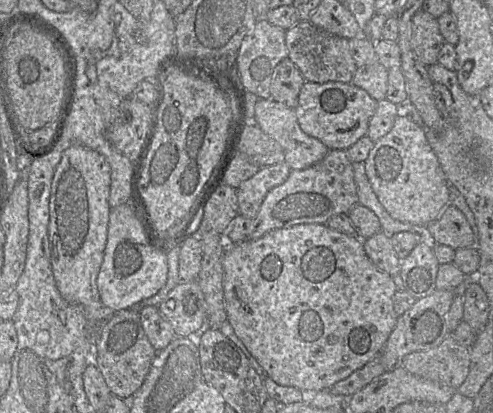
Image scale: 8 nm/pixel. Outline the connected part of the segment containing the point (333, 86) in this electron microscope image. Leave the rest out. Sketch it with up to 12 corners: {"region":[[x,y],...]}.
{"region":[[305,82],[301,130],[329,150],[367,135],[377,101],[352,83]]}

